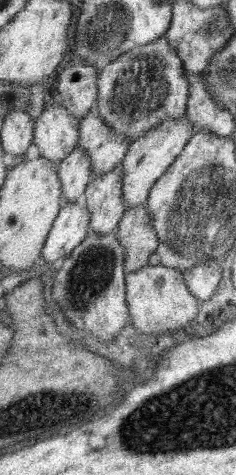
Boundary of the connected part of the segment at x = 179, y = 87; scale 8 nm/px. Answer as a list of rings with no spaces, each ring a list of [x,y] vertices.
[[[163,36],[151,44],[133,48],[100,70],[99,116],[119,137],[137,140],[165,120],[186,116],[190,84],[191,76],[185,70],[184,61]]]

